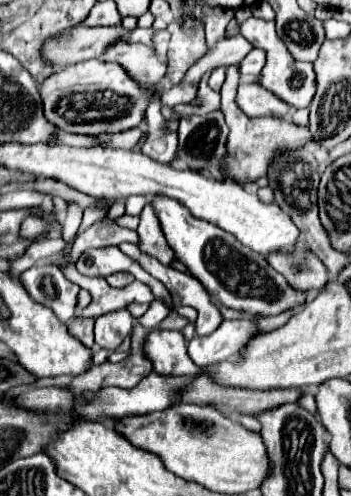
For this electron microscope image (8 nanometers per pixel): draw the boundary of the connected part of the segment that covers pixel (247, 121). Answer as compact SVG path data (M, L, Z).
M237 65L229 67L227 79L225 79L223 89L221 89L221 109L225 113L225 119L229 121L229 141L227 141L229 157L225 159L225 167L227 167L229 177L235 181L257 181L259 177L263 177L267 173L275 155L305 147L309 141L313 141L313 135L311 135L309 127L295 125L287 119L279 119L279 117L251 119L245 113L241 113L235 105L235 93L237 93L239 77L241 75L237 73Z

